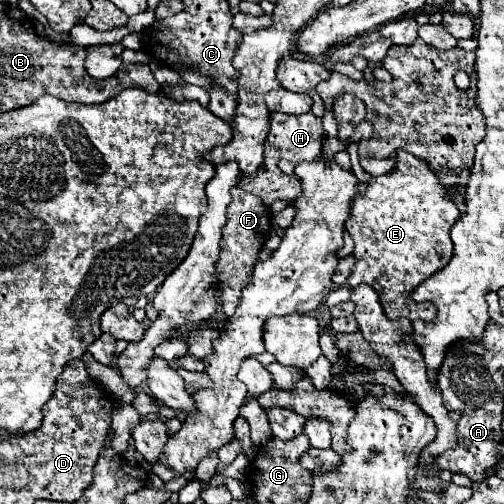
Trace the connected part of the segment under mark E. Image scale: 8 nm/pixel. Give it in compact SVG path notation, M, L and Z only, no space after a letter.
M404 150L396 152L396 166L392 172L372 178L368 182L368 190L362 198L358 198L352 206L352 216L346 220L346 230L354 238L354 256L356 266L348 278L350 286L358 286L360 282L370 284L378 296L380 304L390 320L406 316L408 320L424 320L430 322L436 316L436 306L432 302L414 302L412 292L414 288L424 282L428 276L444 268L452 256L452 240L450 228L460 218L458 206L450 200L450 194L438 182L438 176L428 168L428 164Z

